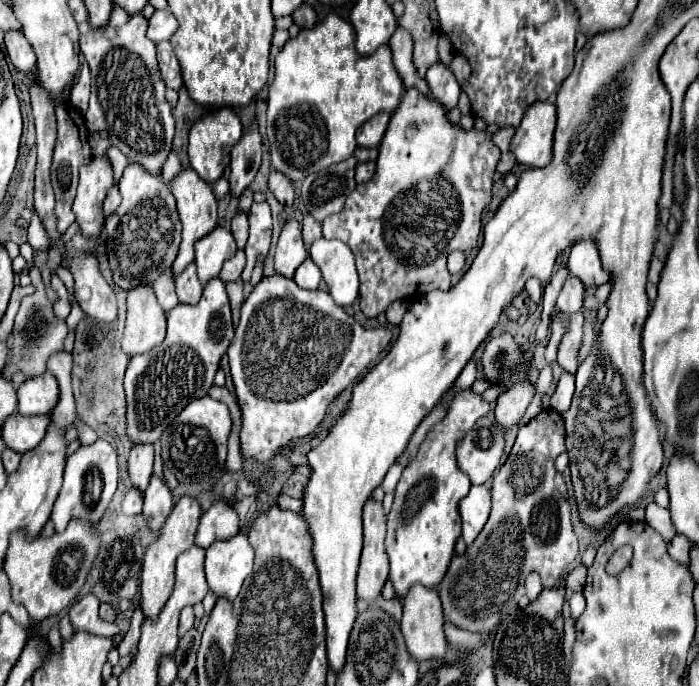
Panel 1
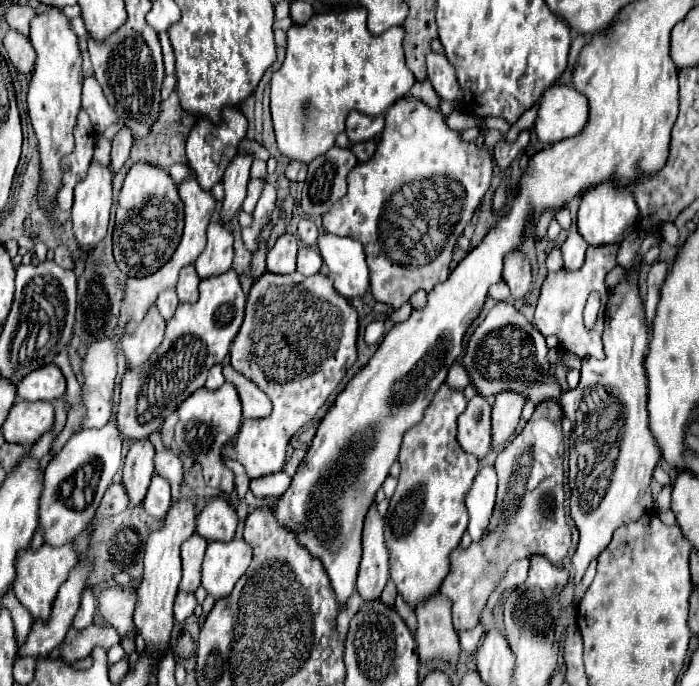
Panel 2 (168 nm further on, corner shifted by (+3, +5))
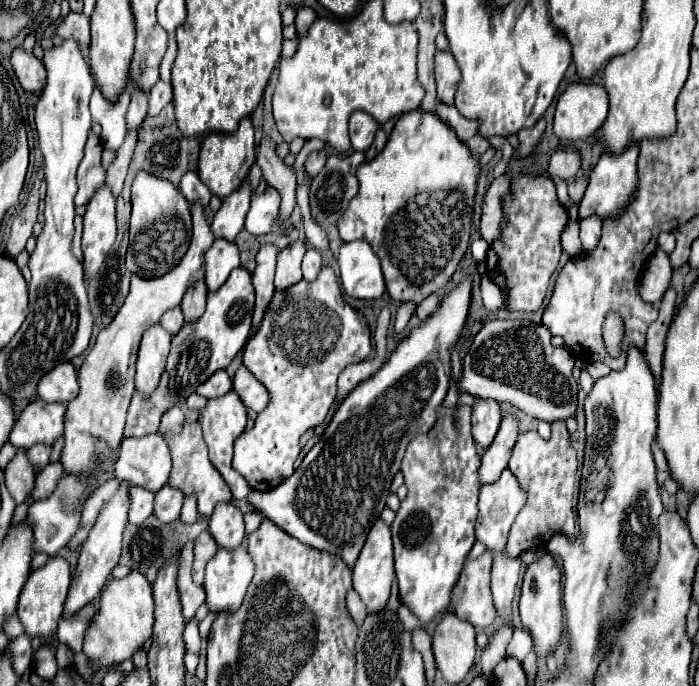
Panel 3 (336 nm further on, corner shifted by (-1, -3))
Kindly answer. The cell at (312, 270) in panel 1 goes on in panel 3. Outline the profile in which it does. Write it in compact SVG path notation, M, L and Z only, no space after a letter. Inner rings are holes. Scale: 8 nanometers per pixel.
M308 248L306 254L304 254L304 260L302 260L304 280L308 280L308 282L316 280L320 268L322 268L322 256L320 256L320 252L316 252L314 248Z

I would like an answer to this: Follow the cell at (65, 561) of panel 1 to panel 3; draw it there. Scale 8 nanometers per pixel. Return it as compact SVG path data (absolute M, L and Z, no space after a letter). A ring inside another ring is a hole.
M60 556L48 558L48 562L42 568L38 568L30 574L30 578L26 580L26 584L20 592L18 612L16 612L20 622L24 624L24 632L28 638L48 640L56 634L58 620L62 616L62 610L64 610L68 586L70 586L70 568L68 568L68 562Z

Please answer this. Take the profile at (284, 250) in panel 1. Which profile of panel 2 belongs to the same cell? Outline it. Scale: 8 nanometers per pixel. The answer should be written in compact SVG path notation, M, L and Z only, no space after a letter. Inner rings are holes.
M284 232L276 244L268 250L266 268L274 274L292 274L296 270L296 252L298 252L298 238L290 232Z

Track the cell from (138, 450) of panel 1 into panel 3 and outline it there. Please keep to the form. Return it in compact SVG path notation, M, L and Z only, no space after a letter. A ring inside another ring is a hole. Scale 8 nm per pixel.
M130 488L130 522L142 524L154 512L154 492L144 488Z

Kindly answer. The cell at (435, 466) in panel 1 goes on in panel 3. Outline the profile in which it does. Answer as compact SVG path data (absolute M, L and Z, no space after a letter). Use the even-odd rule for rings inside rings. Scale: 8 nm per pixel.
M440 406L434 428L428 434L418 434L408 444L406 454L402 458L402 474L404 474L404 484L408 488L408 496L402 500L400 510L396 512L396 520L392 524L396 578L400 584L402 604L406 604L424 626L430 624L450 604L452 588L456 586L466 556L474 546L476 540L474 522L478 516L478 492L480 492L478 466L480 466L480 456L476 452L476 444L470 432L468 406L456 406L454 410Z

